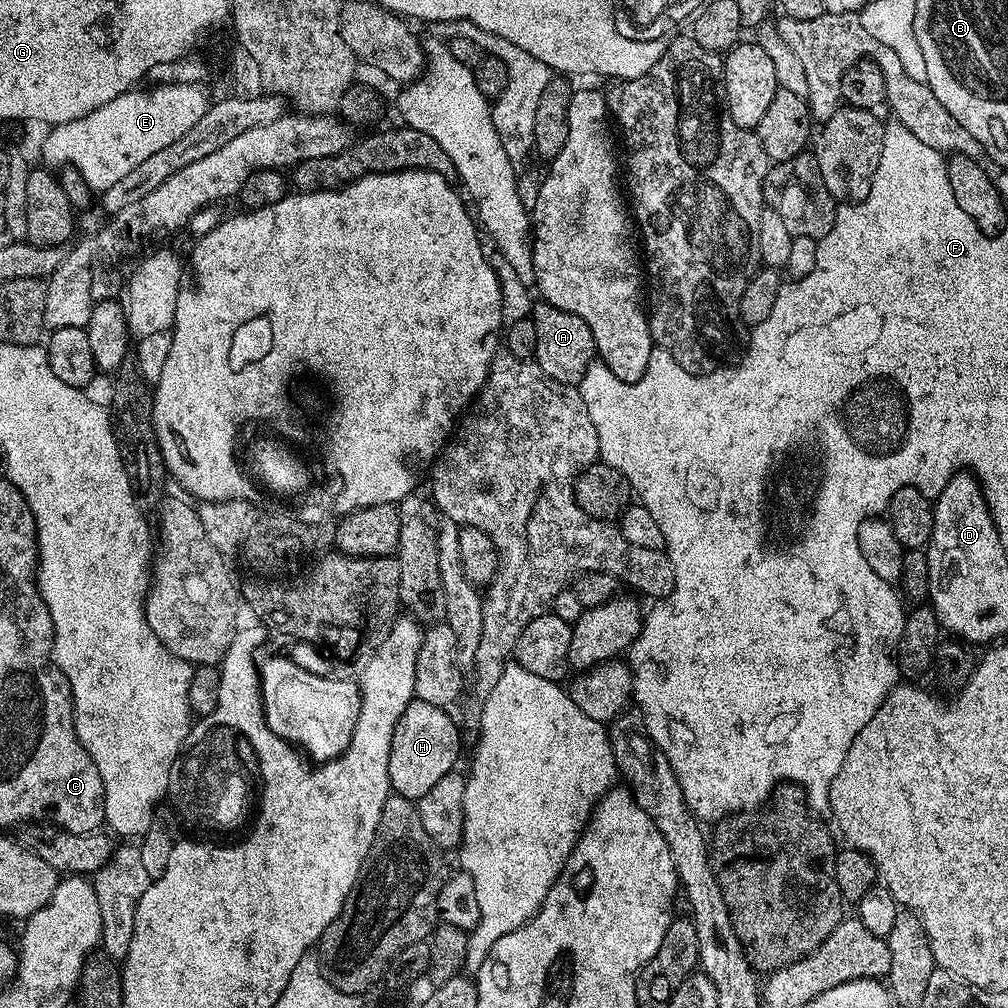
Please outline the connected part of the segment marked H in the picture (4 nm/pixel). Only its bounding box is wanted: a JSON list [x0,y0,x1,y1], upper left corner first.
[388,698,460,802]

